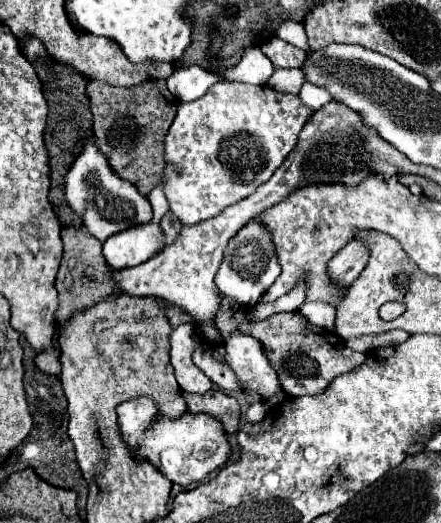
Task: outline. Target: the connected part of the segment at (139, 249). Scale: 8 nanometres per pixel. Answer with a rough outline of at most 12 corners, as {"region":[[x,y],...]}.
{"region":[[163,181],[153,189],[153,219],[103,243],[111,269],[135,267],[165,247],[169,211]]}

